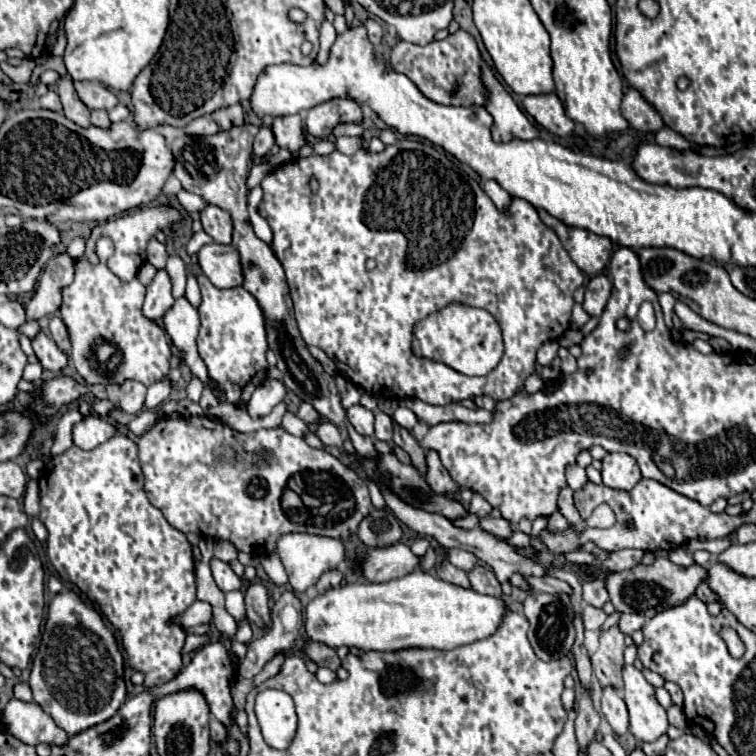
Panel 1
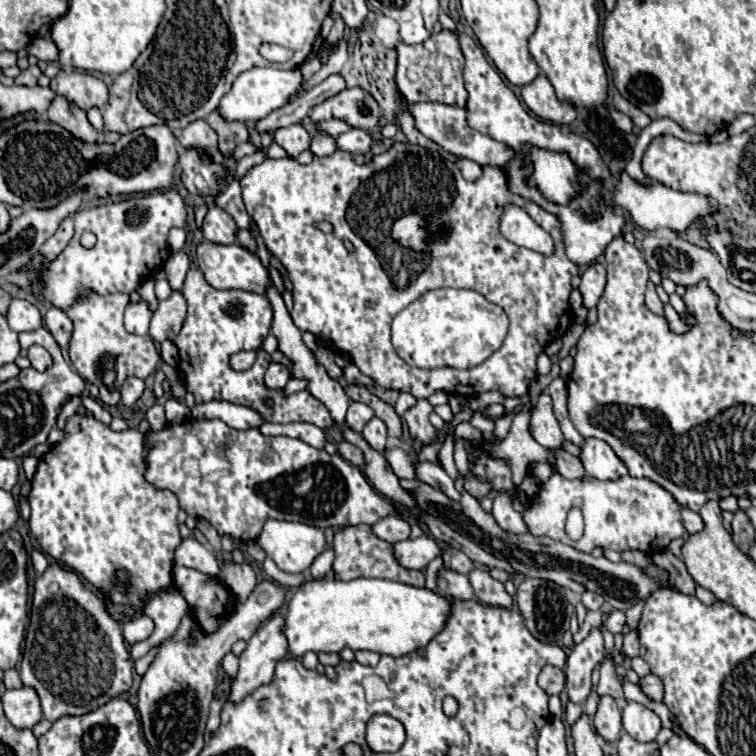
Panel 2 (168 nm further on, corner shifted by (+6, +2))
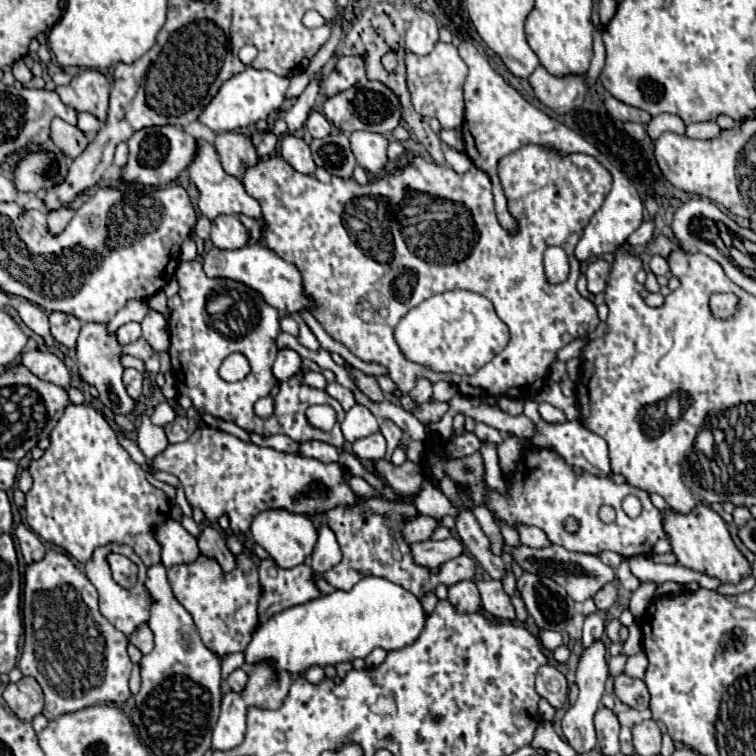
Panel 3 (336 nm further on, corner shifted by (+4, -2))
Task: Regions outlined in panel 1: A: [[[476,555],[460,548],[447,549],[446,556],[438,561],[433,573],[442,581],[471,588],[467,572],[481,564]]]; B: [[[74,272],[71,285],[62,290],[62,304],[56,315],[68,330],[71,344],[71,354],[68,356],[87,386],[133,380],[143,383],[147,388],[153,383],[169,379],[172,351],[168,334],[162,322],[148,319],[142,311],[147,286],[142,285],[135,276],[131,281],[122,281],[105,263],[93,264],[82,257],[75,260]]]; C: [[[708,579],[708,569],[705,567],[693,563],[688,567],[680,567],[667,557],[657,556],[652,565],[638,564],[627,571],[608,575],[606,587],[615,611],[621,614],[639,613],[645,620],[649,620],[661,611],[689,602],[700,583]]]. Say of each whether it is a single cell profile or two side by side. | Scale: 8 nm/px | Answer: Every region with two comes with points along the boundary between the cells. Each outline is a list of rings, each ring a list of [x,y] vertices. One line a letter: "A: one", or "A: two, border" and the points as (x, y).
A: two, border (444, 556), (455, 565), (466, 572)
B: one
C: one

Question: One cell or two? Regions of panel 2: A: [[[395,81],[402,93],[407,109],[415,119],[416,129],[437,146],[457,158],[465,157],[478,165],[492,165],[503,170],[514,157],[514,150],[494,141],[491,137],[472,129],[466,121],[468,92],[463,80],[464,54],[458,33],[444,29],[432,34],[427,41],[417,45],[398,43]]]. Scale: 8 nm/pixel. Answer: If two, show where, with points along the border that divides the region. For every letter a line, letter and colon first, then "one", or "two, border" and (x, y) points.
A: two, border (407, 103), (435, 101), (464, 108)

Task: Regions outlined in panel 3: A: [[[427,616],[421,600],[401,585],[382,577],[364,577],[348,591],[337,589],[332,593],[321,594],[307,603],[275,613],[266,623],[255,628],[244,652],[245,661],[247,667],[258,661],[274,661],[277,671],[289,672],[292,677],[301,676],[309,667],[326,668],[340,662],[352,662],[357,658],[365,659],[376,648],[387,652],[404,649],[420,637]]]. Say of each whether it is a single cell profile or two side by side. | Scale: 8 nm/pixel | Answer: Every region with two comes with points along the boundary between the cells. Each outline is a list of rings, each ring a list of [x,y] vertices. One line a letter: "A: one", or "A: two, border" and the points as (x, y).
A: one

